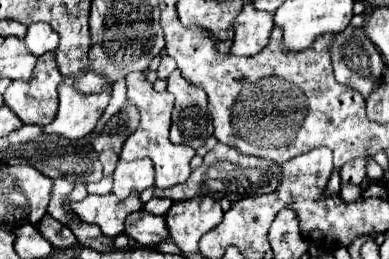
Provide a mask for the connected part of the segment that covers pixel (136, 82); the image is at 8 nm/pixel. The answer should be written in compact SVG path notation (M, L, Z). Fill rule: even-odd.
M132 72L132 74L128 74L128 100L138 108L140 124L124 140L122 150L120 150L120 158L128 160L128 162L138 160L138 158L150 158L154 164L156 188L170 188L184 182L190 176L190 160L196 152L190 146L172 144L168 138L174 96L170 96L168 92L156 92L152 82L146 80L144 72Z

